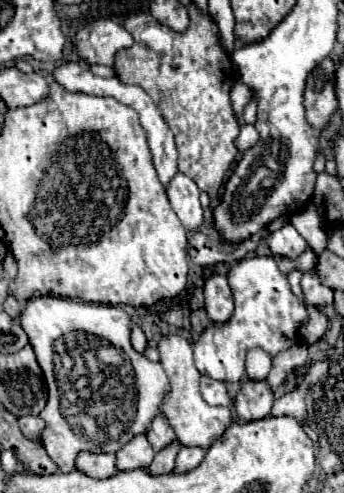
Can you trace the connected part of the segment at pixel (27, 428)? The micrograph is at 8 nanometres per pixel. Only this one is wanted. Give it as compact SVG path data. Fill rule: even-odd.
M25 416L19 420L19 428L29 440L41 440L41 426L45 424L41 422L39 416Z

